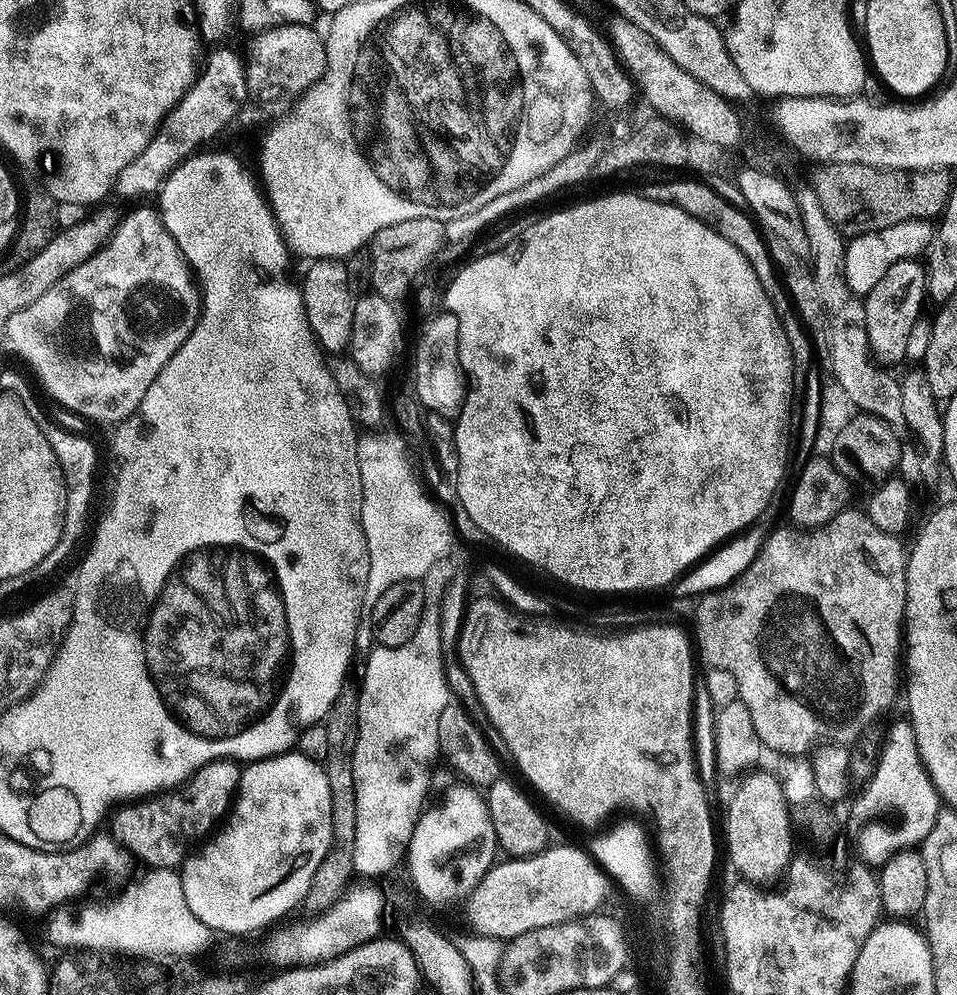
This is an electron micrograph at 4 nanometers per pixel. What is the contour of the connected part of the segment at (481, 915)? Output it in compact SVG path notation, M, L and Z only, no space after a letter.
M549 846L542 852L537 852L534 856L525 856L523 858L508 858L505 859L505 864L501 862L493 863L492 868L482 878L482 882L478 882L478 886L475 890L468 895L466 901L466 907L468 907L468 920L481 932L484 936L493 936L491 939L496 942L507 942L513 939L515 936L521 936L532 930L538 930L539 928L545 928L546 926L554 926L555 924L570 924L579 921L581 918L591 916L599 913L600 908L608 900L608 887L610 888L610 881L603 868L592 859L591 855L583 847L580 848L555 848L555 846Z

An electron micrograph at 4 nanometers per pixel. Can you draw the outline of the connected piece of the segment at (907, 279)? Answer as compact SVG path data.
M919 259L899 260L886 270L886 274L863 297L866 316L866 334L871 355L881 365L901 363L906 354L906 341L910 339L910 330L921 319L920 311L926 305L928 294L928 273Z

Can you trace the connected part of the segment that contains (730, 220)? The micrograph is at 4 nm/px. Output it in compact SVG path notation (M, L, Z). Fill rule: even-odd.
M688 179L692 180L656 180L653 184L642 188L642 194L650 202L662 202L666 206L678 206L678 210L686 210L690 218L698 218L698 222L710 226L710 230L722 234L722 238L726 238L726 242L730 242L730 246L734 246L734 250L738 250L738 254L742 254L742 258L746 258L746 262L754 266L754 274L758 274L758 282L762 282L762 290L766 290L782 322L782 330L786 330L786 338L790 342L792 351L794 382L792 383L792 409L788 423L788 463L793 469L799 470L813 459L815 452L812 451L818 443L822 379L820 380L820 372L816 369L817 361L814 359L812 337L808 335L808 329L796 315L796 309L792 307L788 290L784 287L776 263L772 261L772 255L768 252L768 241L762 235L755 219L743 207L735 208L718 189L708 185L711 183L707 179Z

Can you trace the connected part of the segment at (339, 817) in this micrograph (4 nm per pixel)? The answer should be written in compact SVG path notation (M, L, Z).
M342 694L332 705L326 717L324 728L329 739L329 752L324 764L324 773L330 782L330 812L332 814L332 848L326 854L322 866L314 870L314 882L304 895L303 911L309 914L324 913L334 902L348 891L354 880L354 830L358 816L356 791L354 790L354 770L352 769L352 751L356 745L356 706L355 695Z

